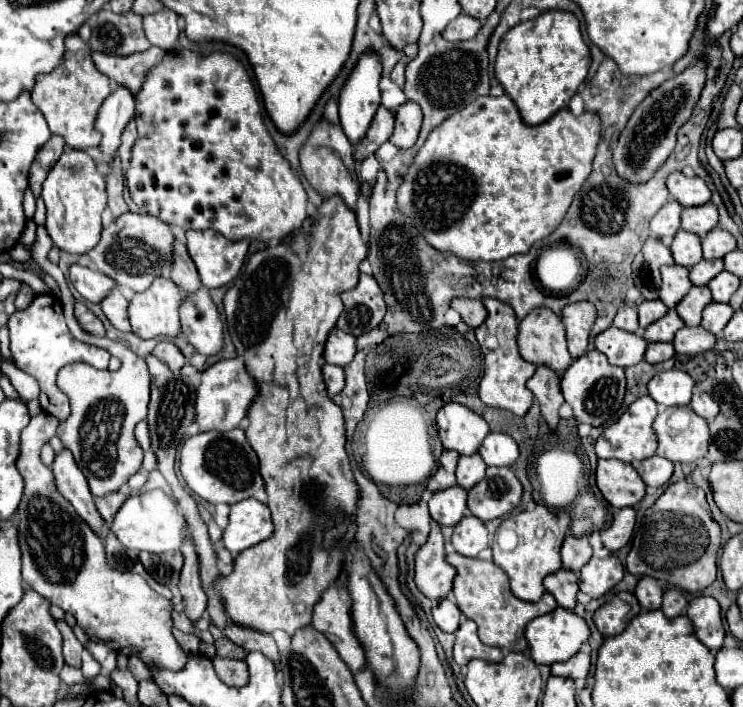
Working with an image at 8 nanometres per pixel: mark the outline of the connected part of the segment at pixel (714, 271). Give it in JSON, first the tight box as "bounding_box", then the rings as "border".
{"bounding_box":[691,259,723,285],"border":[[[703,259],[691,269],[691,283],[693,285],[707,285],[721,271],[723,271],[723,259],[713,259],[713,261]]]}

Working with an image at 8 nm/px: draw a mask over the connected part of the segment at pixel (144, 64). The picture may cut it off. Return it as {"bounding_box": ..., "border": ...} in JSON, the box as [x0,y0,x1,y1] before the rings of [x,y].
{"bounding_box":[93,47,167,97],"border":[[[151,47],[145,53],[133,53],[129,57],[113,57],[93,51],[93,63],[103,75],[107,75],[117,85],[125,85],[133,93],[133,97],[137,97],[147,73],[155,65],[159,65],[165,55],[167,53],[157,47]]]}

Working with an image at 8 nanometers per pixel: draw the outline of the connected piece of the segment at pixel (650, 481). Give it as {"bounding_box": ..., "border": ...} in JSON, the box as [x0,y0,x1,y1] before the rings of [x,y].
{"bounding_box":[639,455,673,487],"border":[[[659,455],[649,457],[649,459],[645,459],[641,463],[639,475],[643,477],[645,485],[649,485],[649,487],[661,487],[673,475],[673,463],[663,459],[663,457],[659,457]]]}

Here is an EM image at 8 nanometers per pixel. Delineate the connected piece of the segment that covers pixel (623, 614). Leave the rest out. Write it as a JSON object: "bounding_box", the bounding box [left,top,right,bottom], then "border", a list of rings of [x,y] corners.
{"bounding_box":[593,591,641,637],"border":[[[621,591],[595,611],[593,621],[605,637],[611,637],[619,635],[639,611],[641,609],[637,605],[637,597],[631,591]]]}

